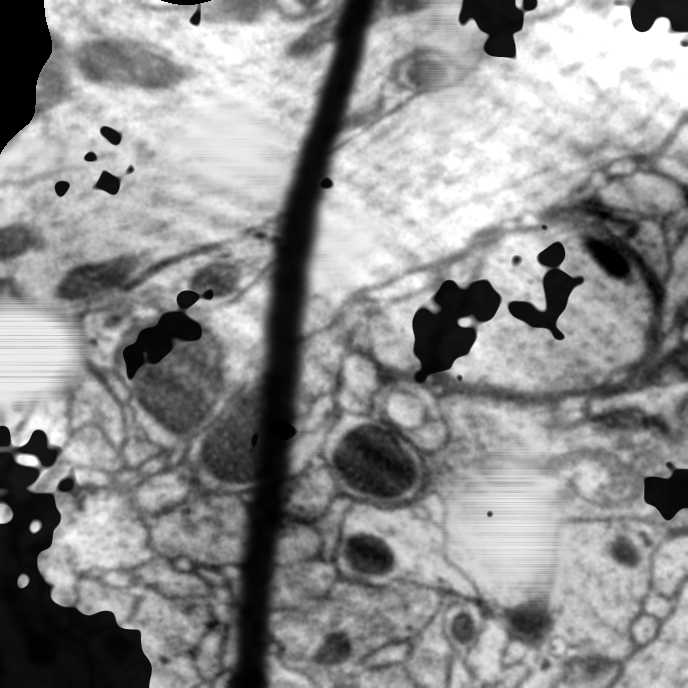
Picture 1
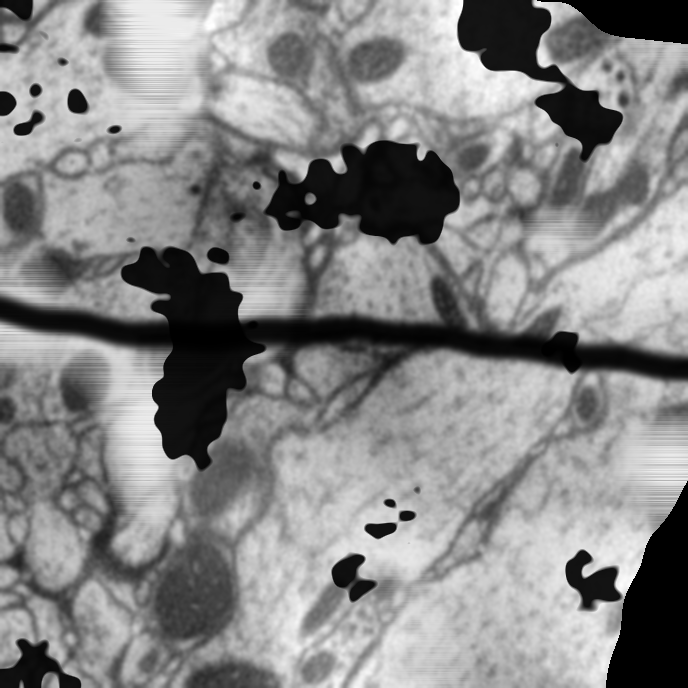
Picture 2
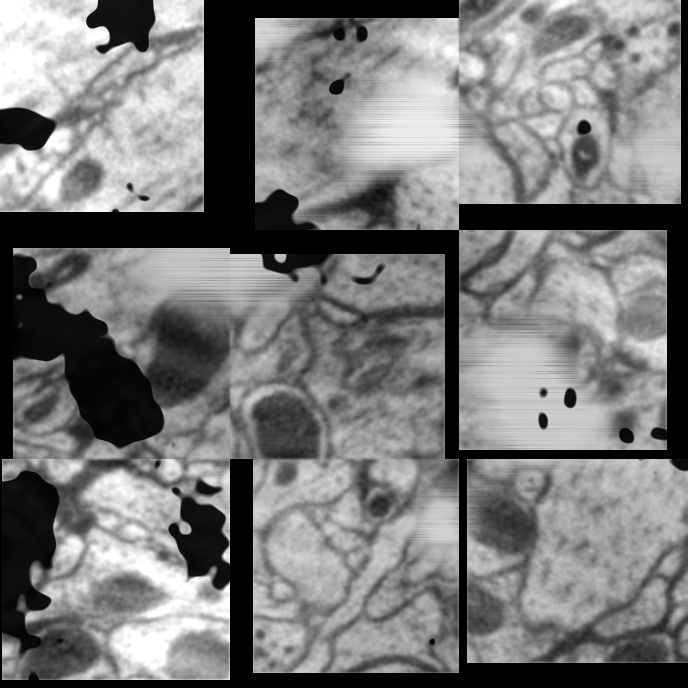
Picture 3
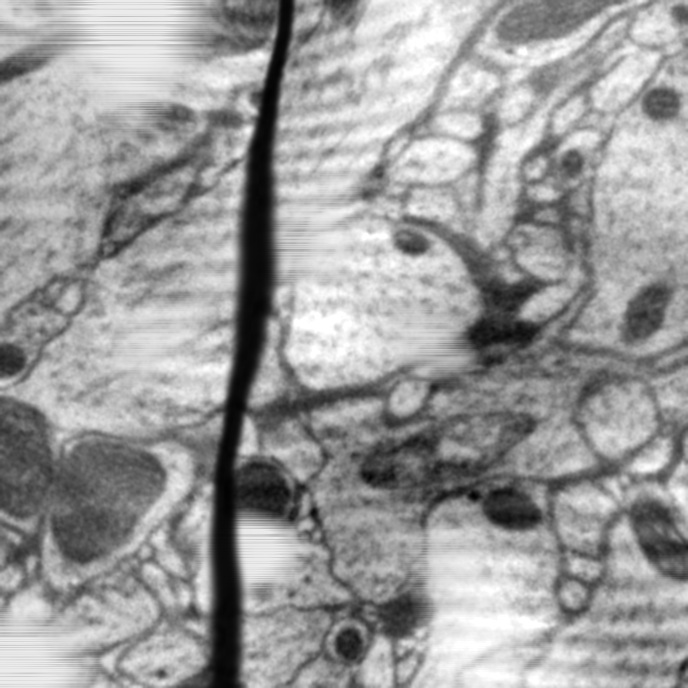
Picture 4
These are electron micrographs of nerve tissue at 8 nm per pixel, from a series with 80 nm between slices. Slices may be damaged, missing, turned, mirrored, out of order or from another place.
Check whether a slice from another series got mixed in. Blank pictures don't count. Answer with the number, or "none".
none

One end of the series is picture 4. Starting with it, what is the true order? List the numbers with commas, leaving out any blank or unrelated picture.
4, 1, 2, 3

